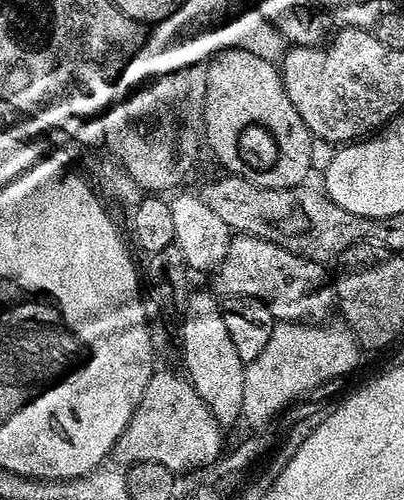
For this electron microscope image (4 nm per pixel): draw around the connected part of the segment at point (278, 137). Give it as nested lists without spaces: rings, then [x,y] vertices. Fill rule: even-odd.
[[[226,46],[218,51],[207,69],[207,89],[201,121],[204,142],[213,150],[214,157],[225,166],[222,168],[228,174],[238,175],[267,189],[300,187],[308,180],[305,178],[309,175],[309,167],[314,166],[311,149],[315,137],[307,129],[303,117],[299,117],[299,109],[291,105],[291,97],[287,97],[287,89],[274,60],[247,53],[247,49],[238,47]]]

